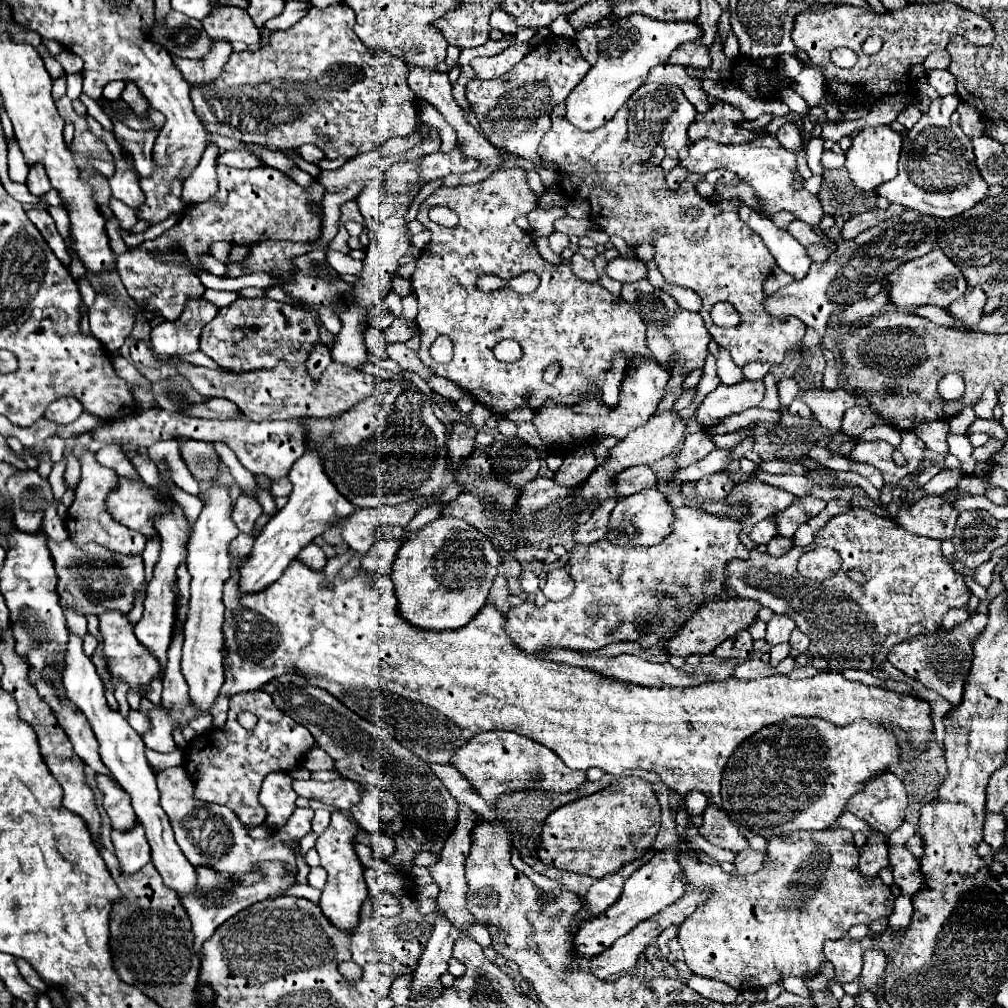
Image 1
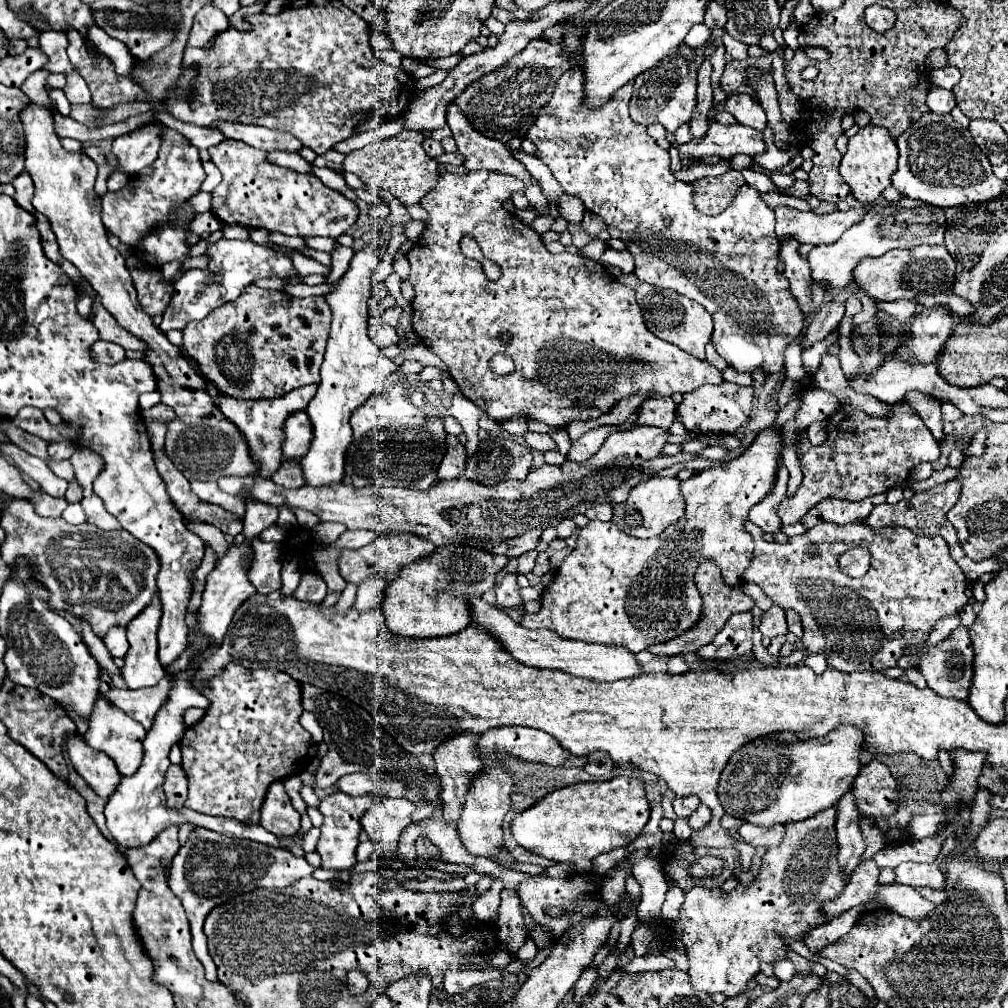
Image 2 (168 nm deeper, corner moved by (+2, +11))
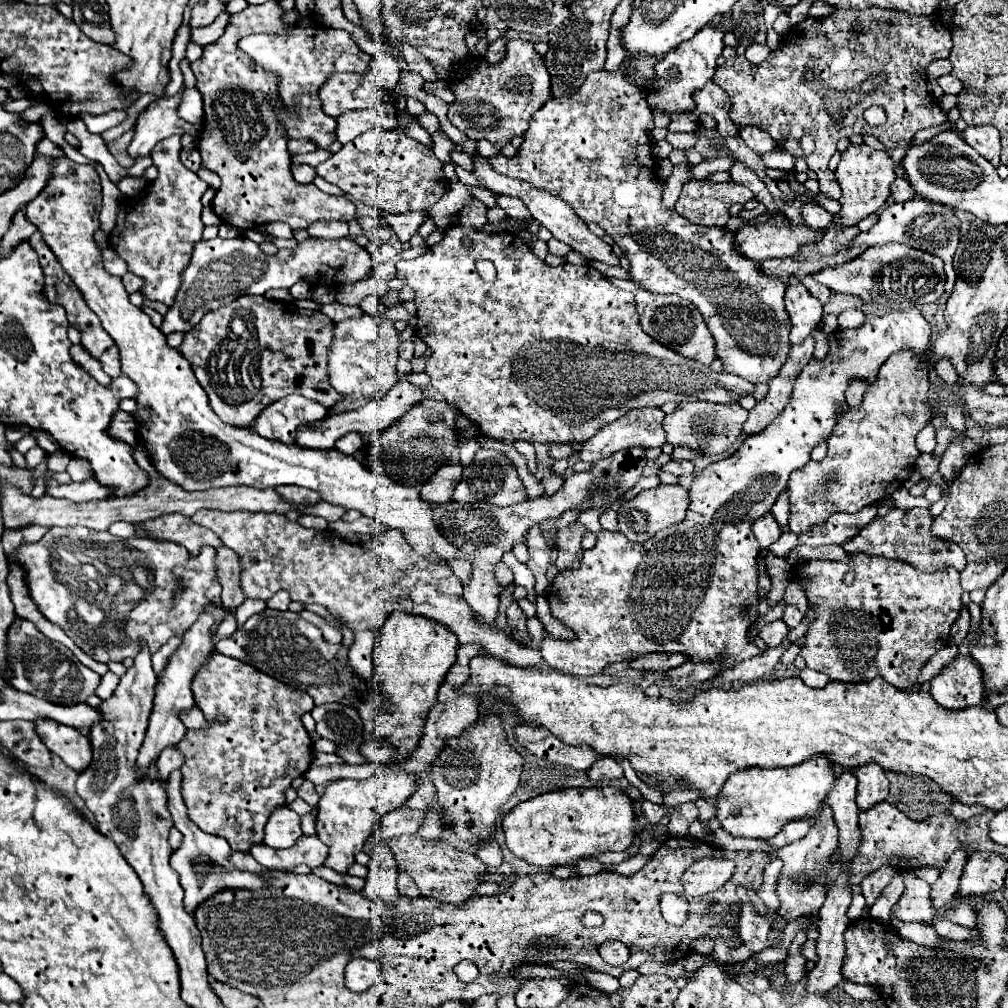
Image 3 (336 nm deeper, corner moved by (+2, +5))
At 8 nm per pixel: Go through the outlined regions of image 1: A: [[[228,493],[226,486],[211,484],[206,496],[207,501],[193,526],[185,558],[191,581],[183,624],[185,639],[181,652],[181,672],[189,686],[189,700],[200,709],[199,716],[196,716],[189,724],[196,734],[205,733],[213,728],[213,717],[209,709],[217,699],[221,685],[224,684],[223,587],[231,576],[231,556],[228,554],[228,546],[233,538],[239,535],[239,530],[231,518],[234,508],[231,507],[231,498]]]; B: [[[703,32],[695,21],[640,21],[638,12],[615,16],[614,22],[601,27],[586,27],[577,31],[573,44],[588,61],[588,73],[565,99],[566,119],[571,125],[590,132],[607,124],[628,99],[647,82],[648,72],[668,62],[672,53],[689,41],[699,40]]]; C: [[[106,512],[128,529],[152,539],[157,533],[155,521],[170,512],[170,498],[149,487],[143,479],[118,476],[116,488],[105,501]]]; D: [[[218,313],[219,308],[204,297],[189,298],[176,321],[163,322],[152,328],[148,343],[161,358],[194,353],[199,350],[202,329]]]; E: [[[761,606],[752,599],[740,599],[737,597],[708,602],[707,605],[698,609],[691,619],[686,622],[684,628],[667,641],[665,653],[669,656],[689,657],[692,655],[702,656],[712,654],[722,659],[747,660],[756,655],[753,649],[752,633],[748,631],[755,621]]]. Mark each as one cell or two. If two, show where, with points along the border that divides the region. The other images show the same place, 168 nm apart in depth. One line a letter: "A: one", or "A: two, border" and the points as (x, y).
A: one
B: one
C: one
D: one
E: two, border (747, 630), (740, 629), (726, 638), (712, 654)

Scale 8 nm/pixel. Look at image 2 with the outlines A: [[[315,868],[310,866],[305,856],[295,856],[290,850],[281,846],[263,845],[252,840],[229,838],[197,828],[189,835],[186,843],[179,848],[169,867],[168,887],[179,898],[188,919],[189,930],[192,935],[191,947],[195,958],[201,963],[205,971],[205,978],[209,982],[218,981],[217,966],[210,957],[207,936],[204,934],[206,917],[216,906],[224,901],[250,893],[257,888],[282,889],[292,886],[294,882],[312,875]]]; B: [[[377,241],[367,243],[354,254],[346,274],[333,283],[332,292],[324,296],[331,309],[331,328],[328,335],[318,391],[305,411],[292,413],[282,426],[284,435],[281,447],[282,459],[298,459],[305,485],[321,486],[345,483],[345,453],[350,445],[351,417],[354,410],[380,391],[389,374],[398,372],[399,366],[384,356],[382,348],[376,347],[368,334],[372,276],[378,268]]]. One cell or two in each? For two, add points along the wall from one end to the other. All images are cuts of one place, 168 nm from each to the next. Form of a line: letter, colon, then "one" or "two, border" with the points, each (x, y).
A: one
B: two, border (305, 411), (311, 425), (312, 436), (307, 449), (300, 458)

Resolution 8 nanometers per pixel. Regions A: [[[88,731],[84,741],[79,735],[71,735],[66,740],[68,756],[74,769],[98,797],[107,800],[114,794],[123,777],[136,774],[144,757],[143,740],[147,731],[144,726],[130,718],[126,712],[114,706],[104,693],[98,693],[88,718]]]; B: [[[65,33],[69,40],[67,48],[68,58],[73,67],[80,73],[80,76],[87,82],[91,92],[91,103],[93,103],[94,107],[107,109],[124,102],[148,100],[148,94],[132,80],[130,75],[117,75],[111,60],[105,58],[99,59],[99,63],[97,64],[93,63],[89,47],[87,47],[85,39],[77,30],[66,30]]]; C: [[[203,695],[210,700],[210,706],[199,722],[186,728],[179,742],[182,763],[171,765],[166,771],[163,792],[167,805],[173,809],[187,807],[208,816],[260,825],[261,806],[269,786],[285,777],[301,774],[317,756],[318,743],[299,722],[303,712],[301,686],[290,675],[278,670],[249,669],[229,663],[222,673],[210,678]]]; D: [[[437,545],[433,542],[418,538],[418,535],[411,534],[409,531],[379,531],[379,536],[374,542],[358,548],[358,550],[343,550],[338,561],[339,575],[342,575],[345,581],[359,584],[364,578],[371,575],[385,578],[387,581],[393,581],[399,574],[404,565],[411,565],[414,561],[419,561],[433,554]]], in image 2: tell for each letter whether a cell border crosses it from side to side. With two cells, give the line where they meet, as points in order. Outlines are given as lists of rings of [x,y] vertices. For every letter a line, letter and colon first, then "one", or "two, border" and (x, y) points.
A: two, border (84, 741), (94, 749), (105, 753), (114, 763), (117, 772), (122, 777)
B: one
C: two, border (180, 765), (187, 780), (185, 806)
D: one

